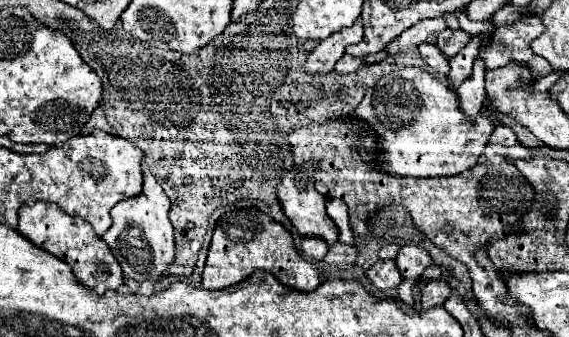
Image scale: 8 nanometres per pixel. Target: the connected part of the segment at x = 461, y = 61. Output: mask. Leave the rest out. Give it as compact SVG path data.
M472 35L470 43L466 49L462 49L456 57L450 59L450 79L454 87L460 87L460 83L472 73L472 63L478 57L478 45L480 45L480 35Z

